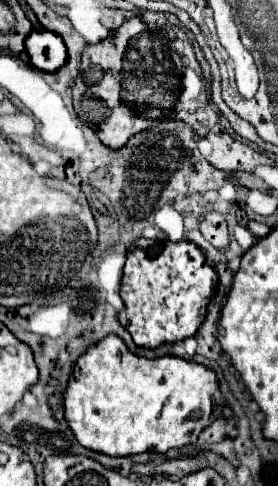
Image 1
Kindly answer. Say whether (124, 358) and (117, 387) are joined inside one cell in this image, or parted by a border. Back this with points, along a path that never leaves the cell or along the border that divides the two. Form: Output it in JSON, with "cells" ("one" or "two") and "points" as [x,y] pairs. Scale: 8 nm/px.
{"cells":"one","points":[[123,370],[119,377]]}

